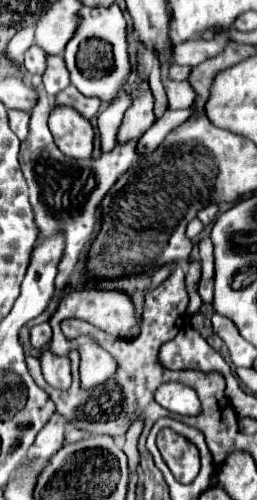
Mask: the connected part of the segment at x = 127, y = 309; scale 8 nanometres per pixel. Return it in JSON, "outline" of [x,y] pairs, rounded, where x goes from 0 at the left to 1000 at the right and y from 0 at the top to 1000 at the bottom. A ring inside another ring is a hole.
{"outline":[[[319,572],[319,576],[272,580],[272,584],[241,596],[226,620],[218,620],[218,624],[202,628],[202,636],[195,636],[210,672],[202,672],[202,684],[195,684],[187,700],[195,700],[202,708],[218,708],[218,712],[257,712],[257,708],[272,704],[272,696],[280,696],[280,684],[257,680],[249,668],[241,668],[241,660],[233,660],[233,644],[241,644],[249,636],[265,636],[265,632],[272,632],[272,636],[319,636],[319,640],[381,652],[389,660],[405,660],[405,664],[420,664],[420,668],[436,668],[436,672],[490,672],[498,660],[537,648],[537,640],[529,640],[529,632],[521,632],[514,596],[506,596],[490,584],[389,580],[389,576],[350,576],[350,572]]]}

